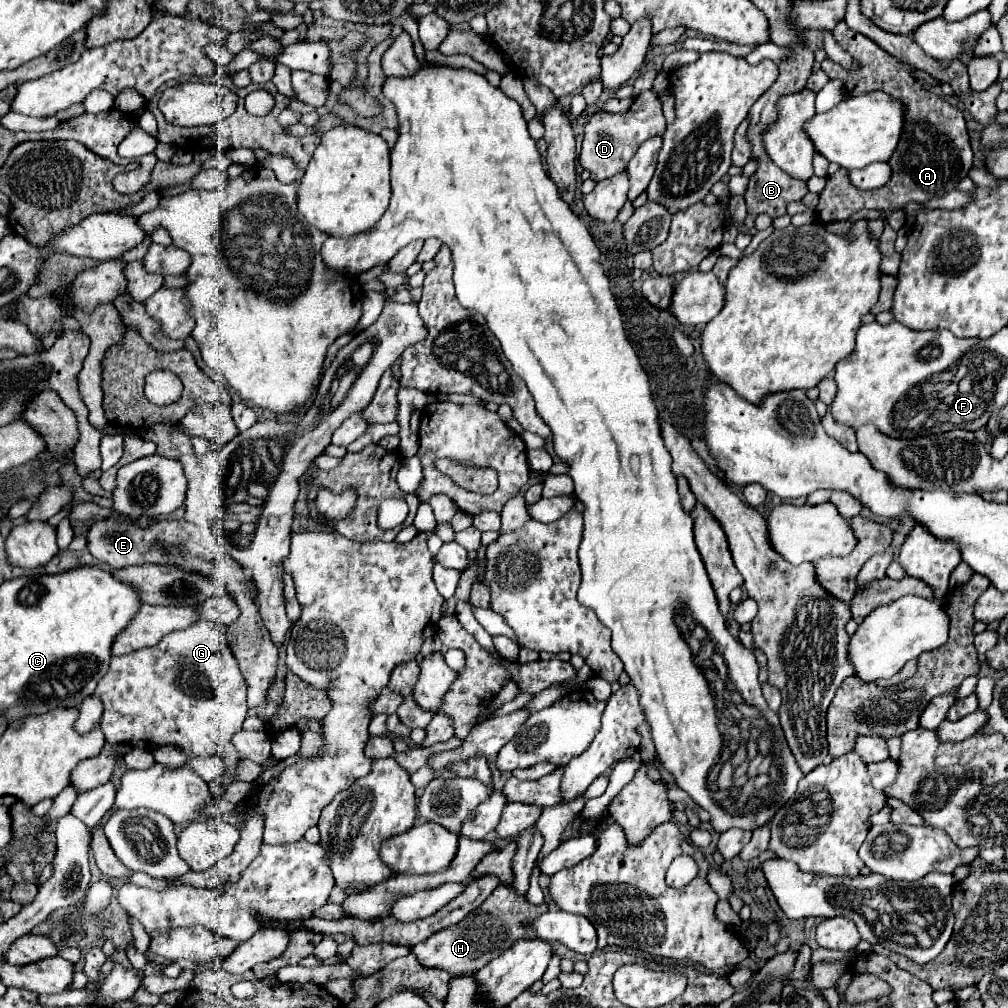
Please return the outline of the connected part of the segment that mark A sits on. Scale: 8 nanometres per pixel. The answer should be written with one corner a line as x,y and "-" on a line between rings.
840,20
834,26
832,36
856,60
858,70
844,70
840,64
832,62
830,58
822,60
822,70
830,78
842,80
850,96
868,94
872,90
884,90
894,98
902,100
906,106
906,124
904,124
904,138
900,138
900,144
890,158
890,166
892,166
890,182
878,190
858,190
850,182
848,170
838,168
838,172
828,176
826,188
820,194
820,202
816,206
816,214
820,216
820,220
822,222
846,220
862,208
894,212
894,210
900,210
908,200
928,202
932,198
938,198
954,190
958,182
968,176
972,168
972,150
968,142
964,114
950,102
942,100
938,94
926,90
914,78
916,68
912,64
896,60
880,46
876,46
870,38
850,30
844,20

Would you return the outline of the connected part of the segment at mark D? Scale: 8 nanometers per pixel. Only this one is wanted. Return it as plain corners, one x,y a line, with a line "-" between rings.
646,90
634,98
632,106
624,114
610,114
610,112
596,112
584,130
584,142
580,152
582,168
590,170
592,180
600,182
604,178
612,178
614,174
622,172
630,158
636,154
640,144
652,136
664,134
666,120
662,116
662,102
654,90

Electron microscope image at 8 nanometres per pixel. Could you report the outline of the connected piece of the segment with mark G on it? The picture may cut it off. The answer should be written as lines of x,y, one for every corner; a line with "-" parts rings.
198,620
192,624
192,628
170,632
152,648
114,656
108,674
98,682
94,692
94,696
100,696
104,702
100,728
106,736
106,742
124,742
132,748
144,748
148,752
154,752
162,746
176,746
192,758
220,756
226,766
224,774
218,778
220,786
228,788
232,782
236,782
236,768
242,758
232,744
232,736
242,730
242,722
246,720
248,684
240,672
238,660
228,646
226,632
228,626
224,624

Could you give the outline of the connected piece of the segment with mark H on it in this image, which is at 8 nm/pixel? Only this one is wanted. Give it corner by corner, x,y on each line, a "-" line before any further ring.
500,884
474,912
470,912
460,924
440,930
432,934
430,938
422,940
412,948
420,964
444,968
452,976
478,972
488,964
492,958
500,956
510,944
516,942
516,938
534,938
532,932
524,932
524,916
540,916
540,912
546,912
548,904
542,902
540,906
532,906
526,896
518,894
512,884

